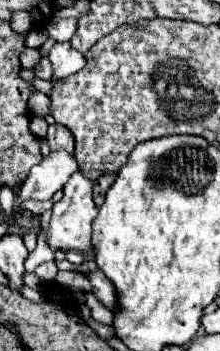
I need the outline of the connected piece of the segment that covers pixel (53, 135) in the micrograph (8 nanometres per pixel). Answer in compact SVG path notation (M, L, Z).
M48 126L46 142L54 152L66 150L68 154L74 154L74 136L66 126Z

